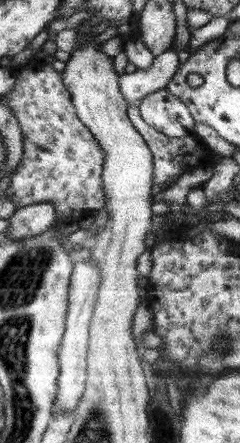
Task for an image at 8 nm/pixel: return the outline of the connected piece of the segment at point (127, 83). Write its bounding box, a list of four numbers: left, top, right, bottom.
[119,48,179,103]

